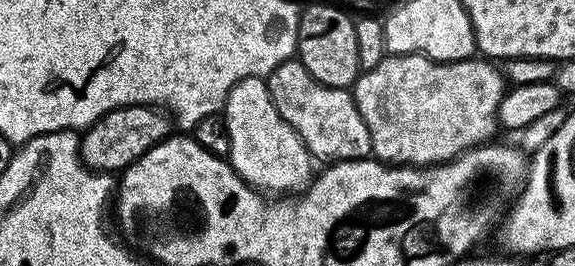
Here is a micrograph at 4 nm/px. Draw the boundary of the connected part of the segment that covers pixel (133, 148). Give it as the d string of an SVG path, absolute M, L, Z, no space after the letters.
M153 105L122 106L108 112L81 135L83 138L82 146L80 145L80 157L91 171L110 172L106 170L115 170L115 172L121 172L140 156L144 156L144 152L165 142L171 133L170 126L172 130L171 119Z

